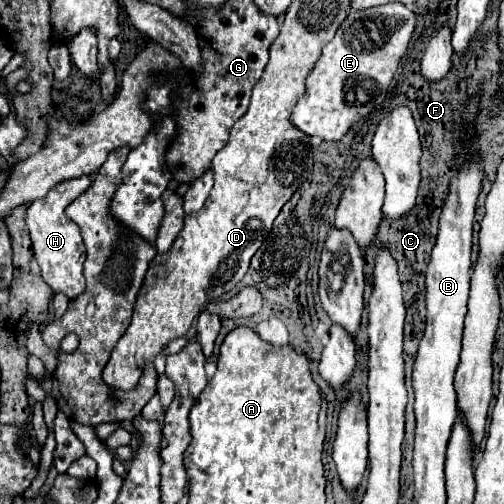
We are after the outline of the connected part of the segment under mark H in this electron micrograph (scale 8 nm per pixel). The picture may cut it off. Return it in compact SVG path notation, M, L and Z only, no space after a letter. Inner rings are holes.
M79 176L75 180L65 180L57 184L45 198L35 200L27 208L27 226L33 240L33 252L41 266L43 280L53 288L53 292L63 292L71 300L77 298L85 290L85 276L83 276L83 262L85 262L85 246L81 238L79 226L65 216L65 208L91 184L91 176Z

